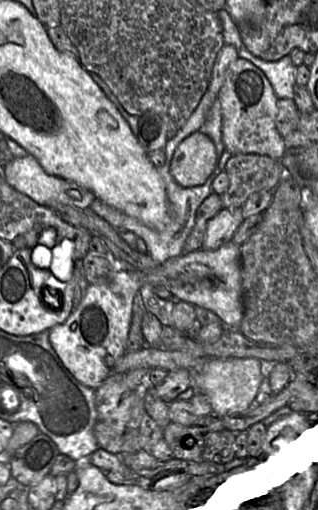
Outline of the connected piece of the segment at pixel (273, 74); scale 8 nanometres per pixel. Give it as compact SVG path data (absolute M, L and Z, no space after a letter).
M242 45L238 56L249 60L265 73L278 99L294 100L297 67L293 64L290 54L277 61L266 61L253 55Z

